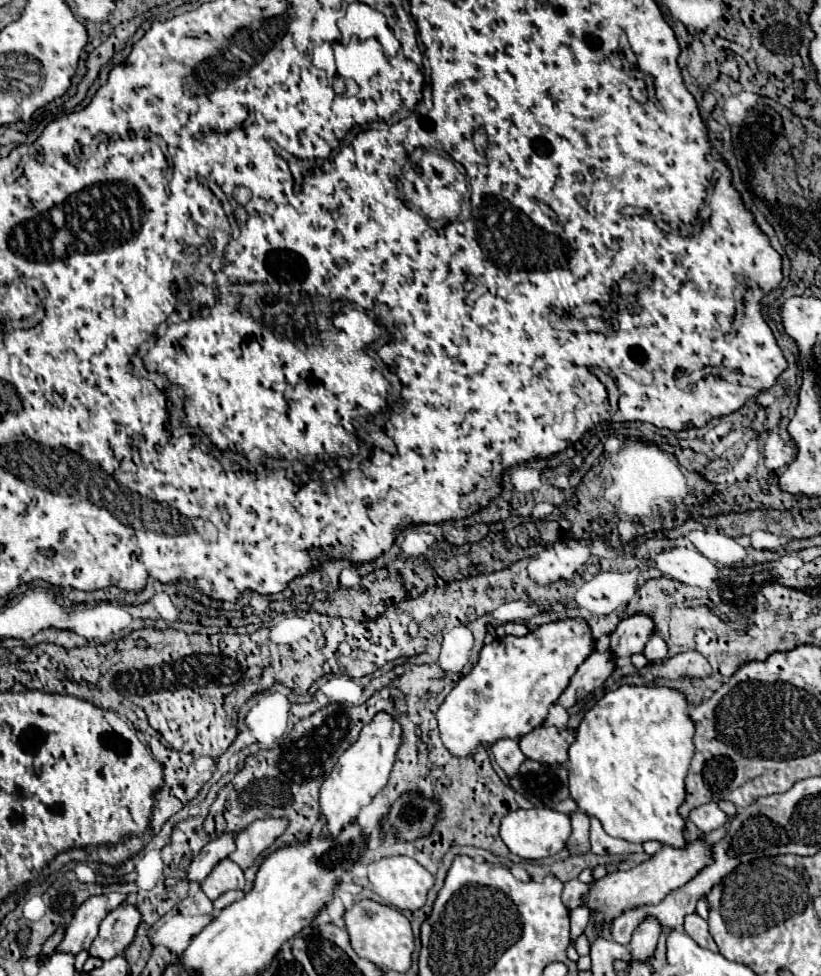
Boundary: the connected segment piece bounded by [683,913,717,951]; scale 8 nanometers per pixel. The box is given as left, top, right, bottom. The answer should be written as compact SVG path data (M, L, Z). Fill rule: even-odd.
M691 913L685 917L685 931L691 935L691 939L695 943L699 943L701 947L709 949L709 951L717 951L717 945L713 941L713 937L709 935L709 929L707 929L707 921L701 919L697 913Z

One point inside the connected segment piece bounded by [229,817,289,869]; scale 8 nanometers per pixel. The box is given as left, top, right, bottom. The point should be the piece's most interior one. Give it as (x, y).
(252, 841)

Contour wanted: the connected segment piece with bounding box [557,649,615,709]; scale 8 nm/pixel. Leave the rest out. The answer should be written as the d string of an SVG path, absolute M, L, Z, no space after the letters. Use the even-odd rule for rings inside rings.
M609 649L593 651L577 669L575 677L571 679L571 685L563 691L563 697L559 697L557 703L561 703L565 709L571 707L575 701L583 699L587 693L601 687L605 679L613 673L613 669L615 669L615 655Z

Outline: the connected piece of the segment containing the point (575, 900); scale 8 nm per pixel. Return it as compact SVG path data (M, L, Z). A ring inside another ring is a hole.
M577 879L567 881L565 889L563 889L563 903L569 909L575 909L577 905L581 905L581 899L585 899L585 895L587 895L589 889L591 889L591 883L581 883Z

